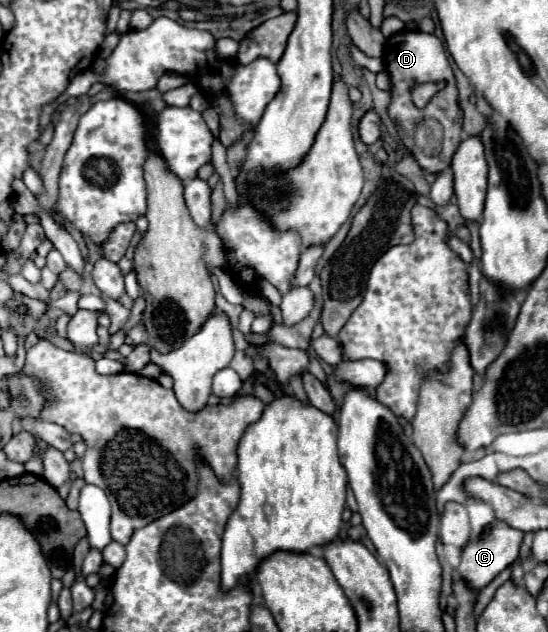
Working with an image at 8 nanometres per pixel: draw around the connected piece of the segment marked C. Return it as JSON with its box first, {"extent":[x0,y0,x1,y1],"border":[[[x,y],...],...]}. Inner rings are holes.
{"extent":[457,521,523,589],"border":[[[493,521],[487,525],[487,535],[473,537],[465,547],[461,555],[461,565],[457,567],[457,575],[471,587],[471,589],[483,589],[487,587],[507,565],[511,565],[519,555],[519,545],[523,541],[523,531],[517,531],[513,527],[503,525],[501,521]]]}

